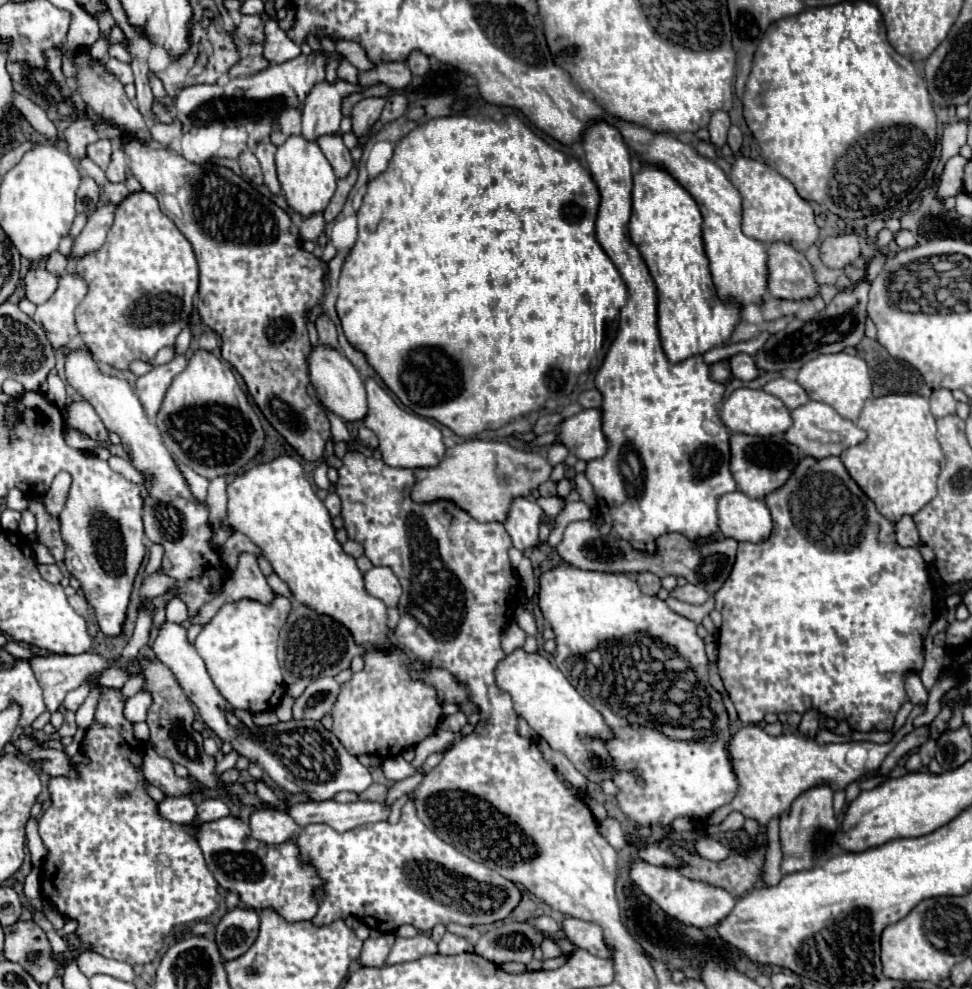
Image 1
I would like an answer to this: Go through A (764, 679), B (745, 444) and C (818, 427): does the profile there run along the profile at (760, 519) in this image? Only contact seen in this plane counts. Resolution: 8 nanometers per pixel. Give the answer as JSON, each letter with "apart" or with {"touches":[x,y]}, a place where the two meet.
{"A":{"touches":[772,529]},"B":{"touches":[748,495]},"C":"apart"}

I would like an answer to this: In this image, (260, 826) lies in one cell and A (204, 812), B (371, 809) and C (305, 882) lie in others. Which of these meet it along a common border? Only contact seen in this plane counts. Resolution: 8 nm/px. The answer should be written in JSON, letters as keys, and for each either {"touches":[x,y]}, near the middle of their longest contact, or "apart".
{"A":"apart","B":{"touches":[292,819]},"C":{"touches":[264,841]}}

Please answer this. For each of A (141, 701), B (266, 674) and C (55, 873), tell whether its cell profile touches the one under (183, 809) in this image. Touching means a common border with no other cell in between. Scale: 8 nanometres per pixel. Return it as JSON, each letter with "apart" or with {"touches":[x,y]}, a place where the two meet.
{"A":"apart","B":"apart","C":{"touches":[165,817]}}

